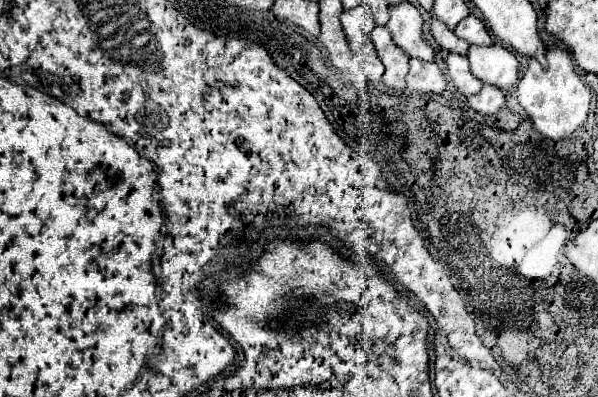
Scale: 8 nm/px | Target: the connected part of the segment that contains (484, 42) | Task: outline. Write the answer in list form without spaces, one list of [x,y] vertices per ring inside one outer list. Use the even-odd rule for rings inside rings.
[[[466,16],[458,26],[456,26],[456,36],[466,40],[468,44],[478,44],[478,46],[490,46],[492,44],[492,36],[486,30],[484,22],[478,20],[476,16]]]

